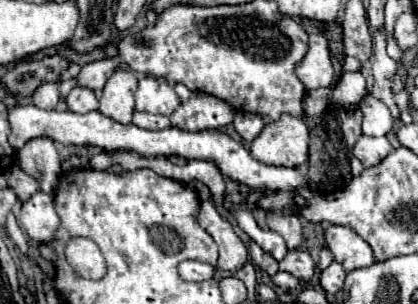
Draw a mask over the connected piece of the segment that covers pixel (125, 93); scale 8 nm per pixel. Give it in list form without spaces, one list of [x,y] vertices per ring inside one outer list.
[[[119,68],[103,88],[103,94],[99,98],[99,112],[121,124],[129,124],[135,110],[135,90],[135,74],[125,68]]]

